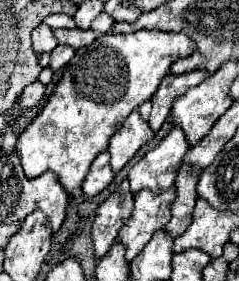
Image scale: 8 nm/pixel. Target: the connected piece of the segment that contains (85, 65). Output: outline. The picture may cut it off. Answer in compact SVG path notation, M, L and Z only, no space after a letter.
M140 29L134 33L122 33L122 35L108 33L98 37L92 45L78 49L70 61L72 65L66 65L62 79L58 81L54 93L48 97L42 111L18 135L16 153L20 157L26 177L34 179L46 171L52 171L58 175L58 181L66 189L66 193L72 193L74 189L78 189L88 175L90 163L96 159L98 153L108 149L110 137L118 131L118 127L126 121L126 117L142 101L152 97L152 93L158 89L160 81L168 73L170 65L180 57L188 57L190 51L194 51L194 41L186 33L168 33L158 29L152 29L152 31Z

